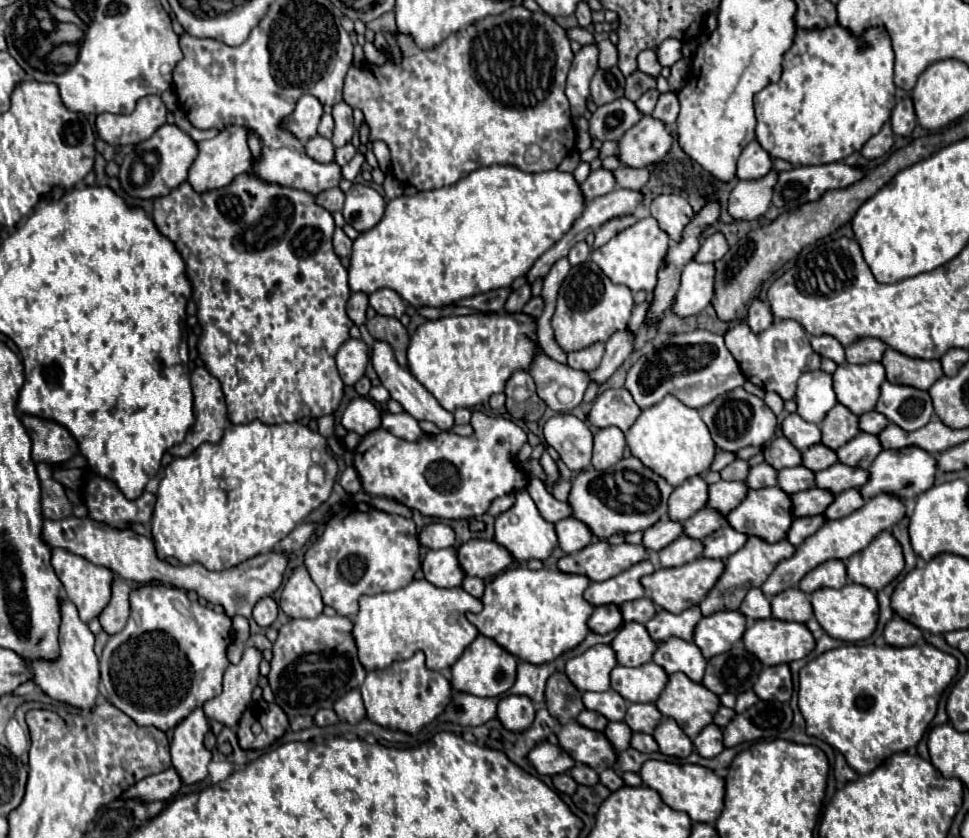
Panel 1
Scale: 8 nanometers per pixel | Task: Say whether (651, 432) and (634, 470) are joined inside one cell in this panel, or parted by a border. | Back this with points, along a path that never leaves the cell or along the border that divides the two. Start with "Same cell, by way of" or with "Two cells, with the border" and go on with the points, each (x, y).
Two cells, with the border (631, 456), (638, 458), (647, 468), (650, 468), (655, 474), (661, 476), (661, 478), (664, 478), (674, 489)

